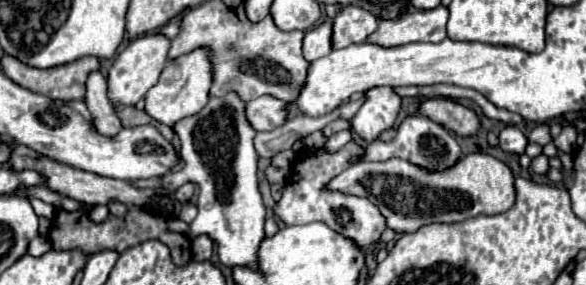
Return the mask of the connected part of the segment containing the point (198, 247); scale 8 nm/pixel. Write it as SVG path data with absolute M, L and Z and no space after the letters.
M199 236L193 240L193 260L205 262L211 258L211 252L213 252L213 242L209 242L209 238Z

